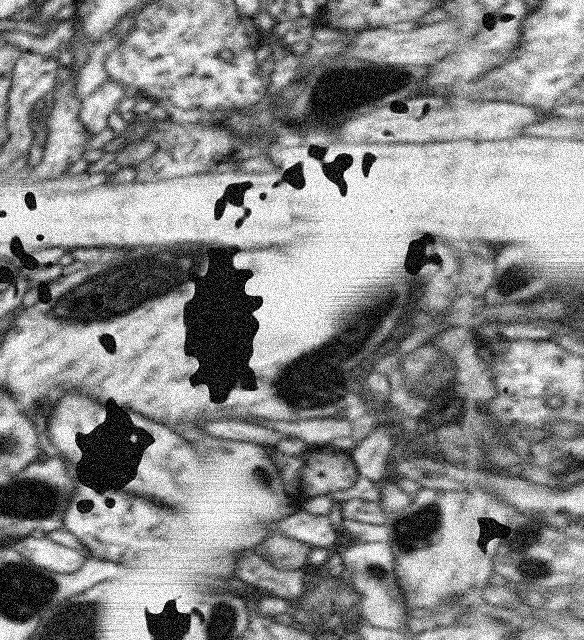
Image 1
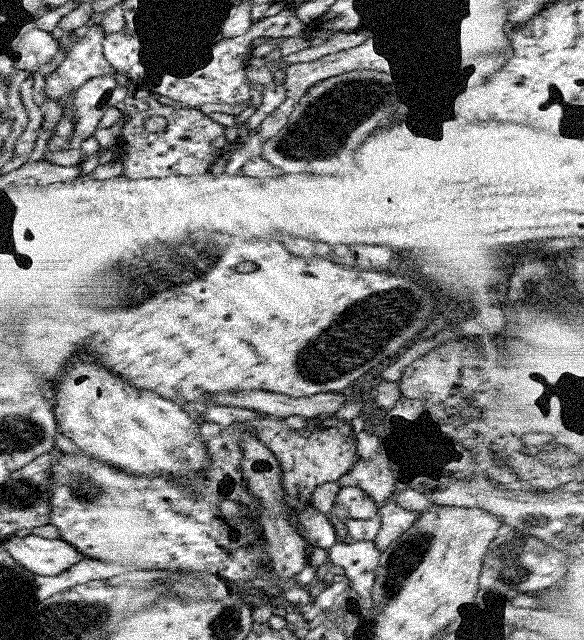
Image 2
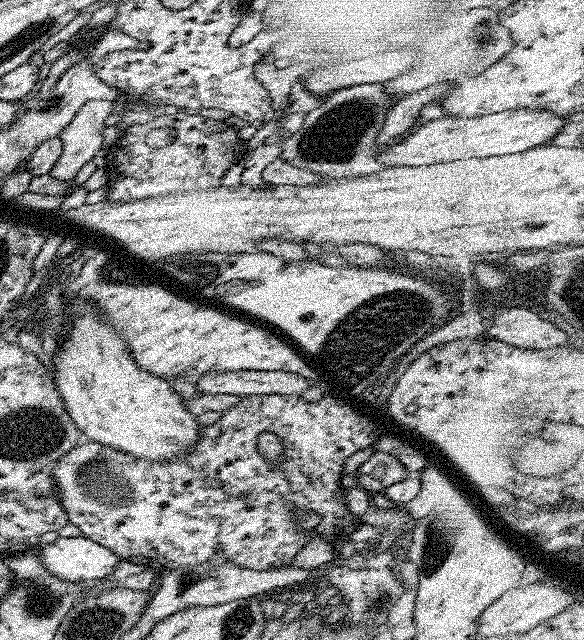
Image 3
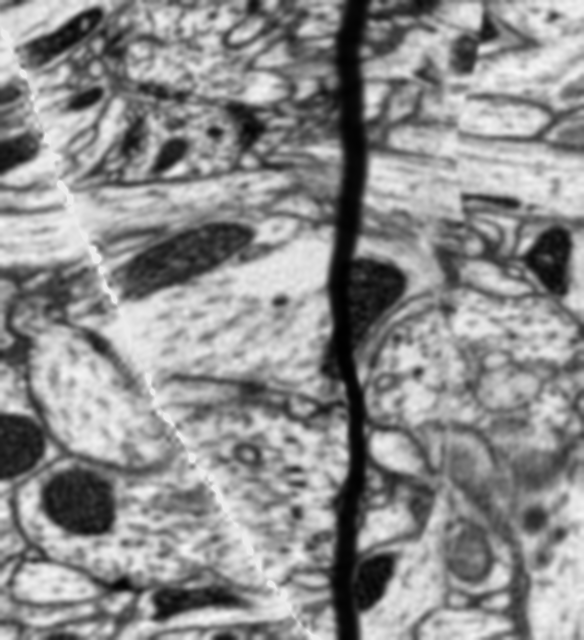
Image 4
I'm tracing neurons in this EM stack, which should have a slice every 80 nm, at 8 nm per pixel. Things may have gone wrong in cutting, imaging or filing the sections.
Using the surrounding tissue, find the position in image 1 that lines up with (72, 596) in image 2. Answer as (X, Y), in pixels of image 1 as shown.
(87, 598)

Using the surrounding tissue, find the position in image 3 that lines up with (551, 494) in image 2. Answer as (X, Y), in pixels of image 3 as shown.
(545, 503)

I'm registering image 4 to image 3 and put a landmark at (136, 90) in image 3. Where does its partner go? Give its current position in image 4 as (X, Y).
(155, 83)

